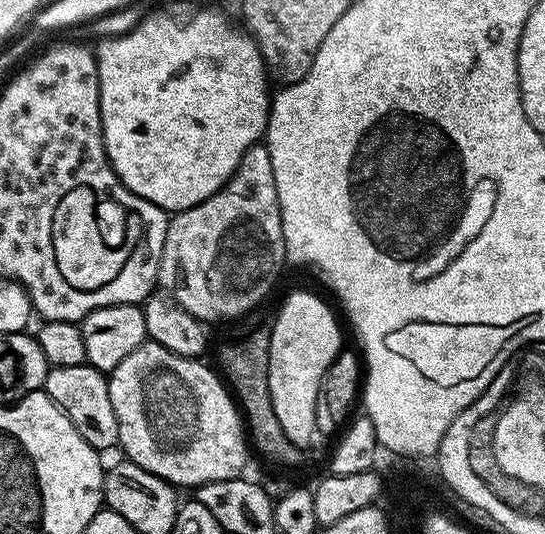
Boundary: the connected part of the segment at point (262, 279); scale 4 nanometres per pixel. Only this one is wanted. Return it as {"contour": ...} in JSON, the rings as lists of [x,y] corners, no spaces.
{"contour":[[[259,144],[248,148],[236,168],[236,172],[228,179],[222,187],[208,200],[196,204],[187,210],[179,210],[167,221],[166,235],[164,236],[164,252],[160,252],[160,268],[158,269],[158,286],[161,287],[169,298],[184,312],[188,312],[199,322],[211,324],[210,322],[230,322],[233,318],[238,318],[241,314],[249,312],[253,306],[258,306],[270,294],[270,289],[274,286],[274,281],[278,278],[278,273],[282,270],[282,265],[287,265],[286,241],[284,240],[284,228],[282,227],[282,217],[280,216],[280,200],[276,192],[276,175],[272,173],[272,160],[265,144]]]}

